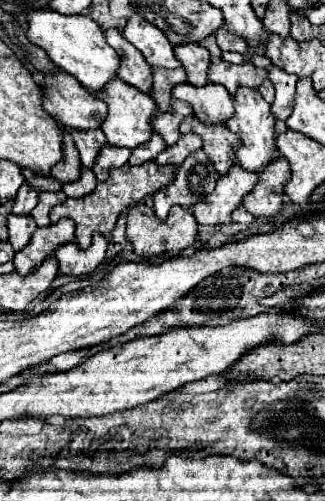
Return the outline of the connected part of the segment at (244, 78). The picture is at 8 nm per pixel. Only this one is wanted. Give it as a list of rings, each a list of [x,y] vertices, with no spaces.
[[[217,61],[217,63],[211,63],[209,67],[209,81],[211,83],[219,83],[223,85],[231,95],[235,95],[235,91],[245,85],[245,87],[251,87],[255,89],[261,81],[267,79],[267,73],[255,65],[231,65],[227,61]]]

